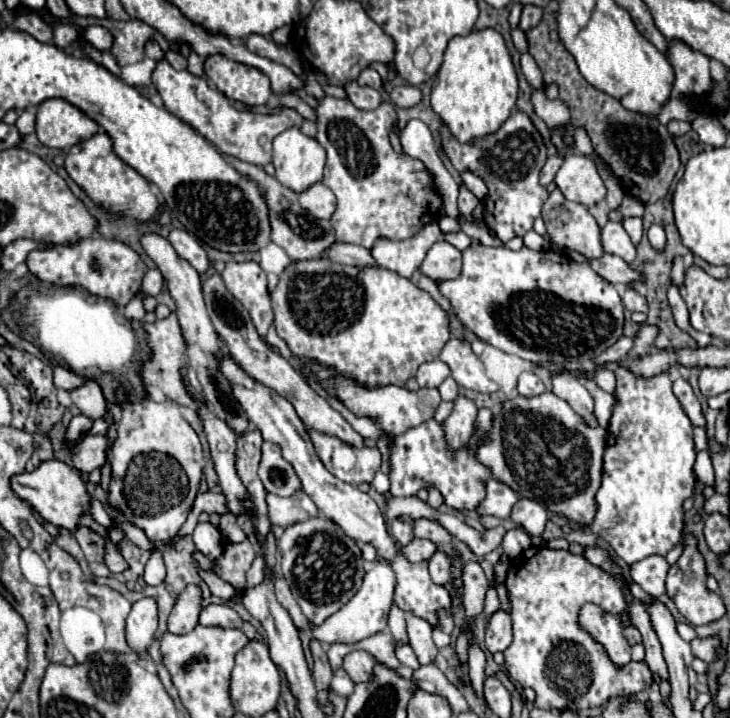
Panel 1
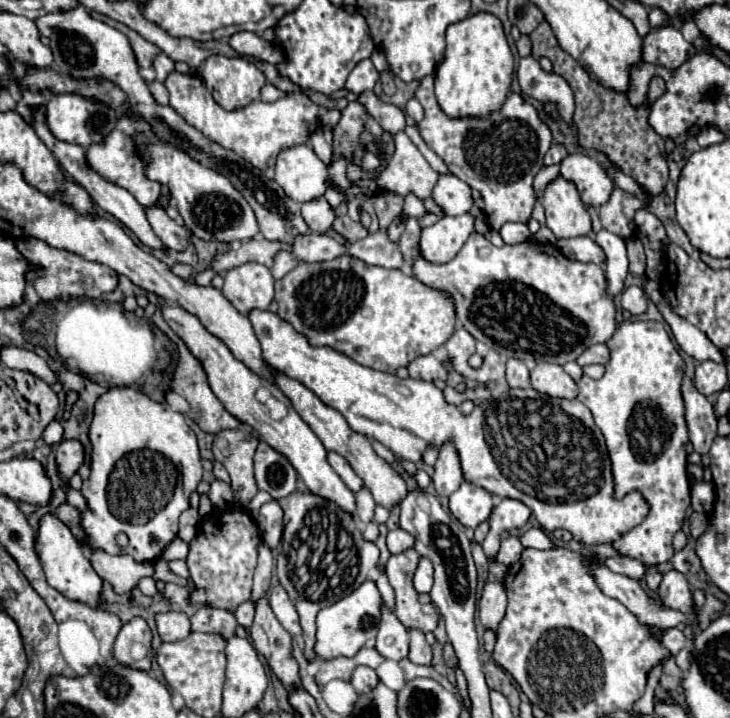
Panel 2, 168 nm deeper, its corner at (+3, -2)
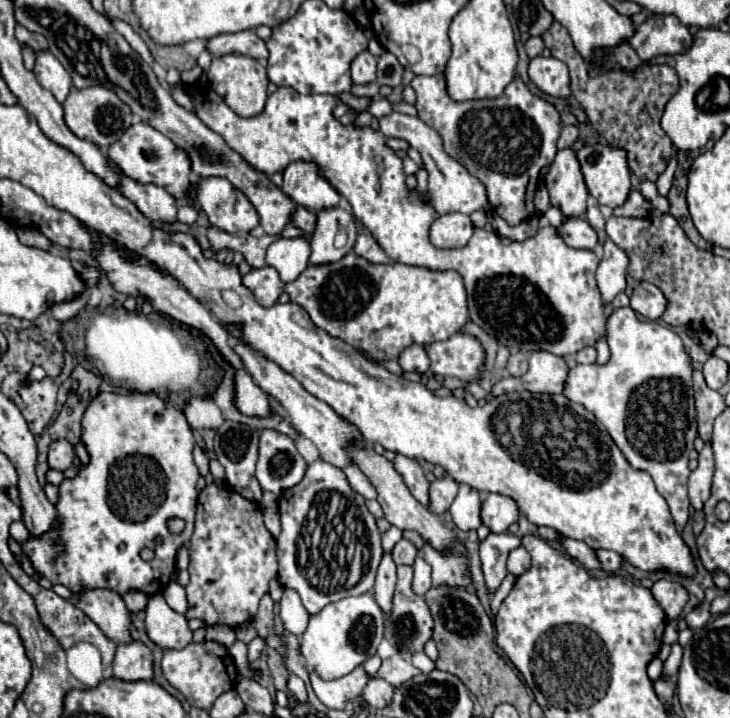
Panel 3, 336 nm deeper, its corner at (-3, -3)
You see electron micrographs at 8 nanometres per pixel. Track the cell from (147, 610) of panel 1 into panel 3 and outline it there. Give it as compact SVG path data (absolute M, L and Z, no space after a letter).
M141 640L119 644L113 660L113 676L119 680L151 680L153 678L153 652Z

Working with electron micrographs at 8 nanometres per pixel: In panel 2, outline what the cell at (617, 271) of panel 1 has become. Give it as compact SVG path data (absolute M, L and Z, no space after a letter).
M587 235L583 237L569 237L569 239L559 239L557 247L565 257L573 257L577 261L593 261L601 265L605 261L605 255L601 253L601 247Z

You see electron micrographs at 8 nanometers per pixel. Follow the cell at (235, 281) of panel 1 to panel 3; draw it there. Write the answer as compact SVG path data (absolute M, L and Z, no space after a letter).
M265 266L265 268L251 268L243 276L243 286L249 288L257 302L261 306L273 306L283 292L283 282L279 280L279 274L275 268Z

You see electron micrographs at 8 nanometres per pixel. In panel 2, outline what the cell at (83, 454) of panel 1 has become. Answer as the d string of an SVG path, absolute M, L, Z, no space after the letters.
M61 441L55 445L55 463L57 473L63 481L69 481L69 477L81 467L83 463L83 447L79 441Z

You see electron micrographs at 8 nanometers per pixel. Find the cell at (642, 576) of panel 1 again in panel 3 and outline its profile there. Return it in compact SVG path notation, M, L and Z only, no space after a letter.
M597 550L597 558L601 560L601 566L603 570L611 572L611 574L617 574L621 570L621 564L623 564L623 558L611 550Z

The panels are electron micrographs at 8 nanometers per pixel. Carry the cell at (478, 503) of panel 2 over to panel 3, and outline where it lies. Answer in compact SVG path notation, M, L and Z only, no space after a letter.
M461 484L457 498L449 508L455 526L459 530L477 530L481 526L479 518L481 506L483 506L483 496L477 490L469 488L467 484Z

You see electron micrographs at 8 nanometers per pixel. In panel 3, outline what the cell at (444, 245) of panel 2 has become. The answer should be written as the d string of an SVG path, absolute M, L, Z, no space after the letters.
M445 214L439 216L431 226L431 244L435 248L459 248L473 236L473 222L467 214Z

